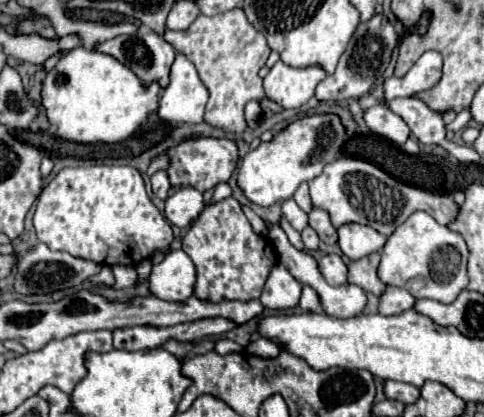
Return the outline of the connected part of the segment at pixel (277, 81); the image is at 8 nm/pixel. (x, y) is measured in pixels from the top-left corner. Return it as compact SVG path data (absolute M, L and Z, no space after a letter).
M278 61L264 77L264 91L266 97L276 101L280 107L294 109L304 105L314 95L314 89L324 75L326 71L320 65L296 69Z

